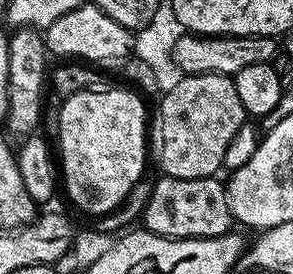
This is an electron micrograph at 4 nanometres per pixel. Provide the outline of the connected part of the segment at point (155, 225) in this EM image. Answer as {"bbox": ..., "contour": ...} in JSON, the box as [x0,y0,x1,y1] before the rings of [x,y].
{"bbox":[143,176,233,240],"contour":[[[218,176],[201,179],[158,178],[143,205],[143,225],[146,232],[175,240],[190,237],[220,237],[232,232],[233,218],[229,211],[227,186]]]}

